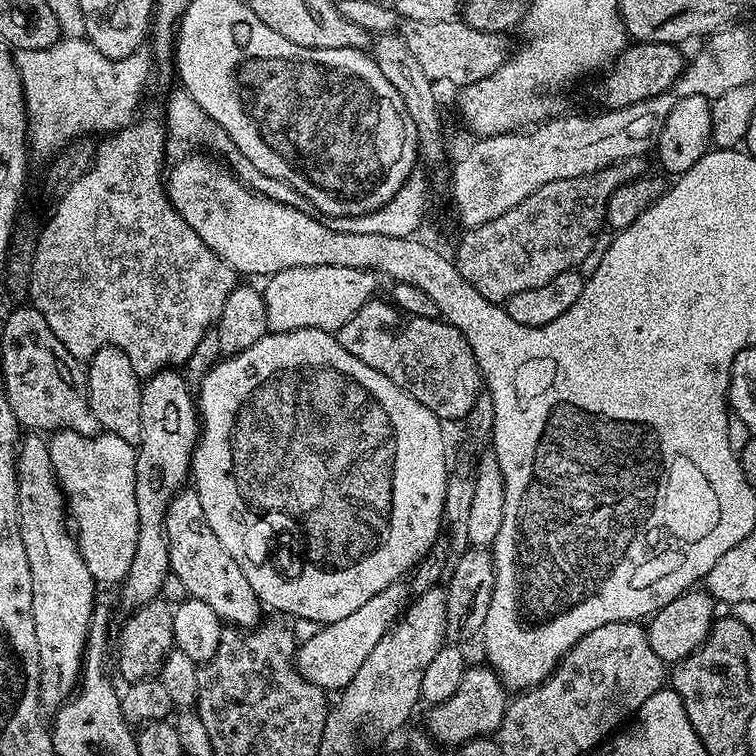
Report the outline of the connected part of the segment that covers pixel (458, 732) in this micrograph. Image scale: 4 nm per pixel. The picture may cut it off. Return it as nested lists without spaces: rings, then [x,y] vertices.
[[[465,667],[465,679],[458,682],[458,690],[454,690],[454,694],[446,698],[446,702],[433,704],[427,709],[428,728],[426,732],[437,745],[459,746],[471,740],[488,738],[499,733],[500,723],[510,703],[510,696],[504,685],[497,680],[496,673],[491,667],[483,667]]]

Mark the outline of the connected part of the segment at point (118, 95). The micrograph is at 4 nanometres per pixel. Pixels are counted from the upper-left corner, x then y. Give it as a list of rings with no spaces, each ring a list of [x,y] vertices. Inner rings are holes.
[[[62,38],[54,46],[42,50],[17,48],[14,59],[24,87],[24,105],[28,107],[30,152],[35,159],[37,156],[45,162],[51,161],[73,140],[88,134],[84,132],[111,134],[137,119],[136,107],[139,106],[140,95],[148,84],[148,75],[152,72],[153,64],[149,53],[144,50],[130,54],[121,60],[106,58],[106,54],[102,54],[102,50],[95,48],[87,38]]]

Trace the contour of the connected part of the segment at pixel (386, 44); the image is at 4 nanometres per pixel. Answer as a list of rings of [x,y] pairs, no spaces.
[[[395,31],[377,35],[370,44],[370,55],[386,74],[390,84],[402,94],[408,116],[416,125],[416,139],[421,159],[430,166],[440,166],[446,158],[446,136],[444,120],[438,106],[434,82],[423,73],[422,66],[415,60],[414,54],[407,49],[405,40]]]

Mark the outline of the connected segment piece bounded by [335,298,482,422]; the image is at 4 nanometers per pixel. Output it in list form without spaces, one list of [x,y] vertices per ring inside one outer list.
[[[373,298],[335,333],[337,342],[358,362],[386,374],[442,422],[463,421],[482,393],[482,373],[470,342],[443,318],[411,316],[387,299]]]

